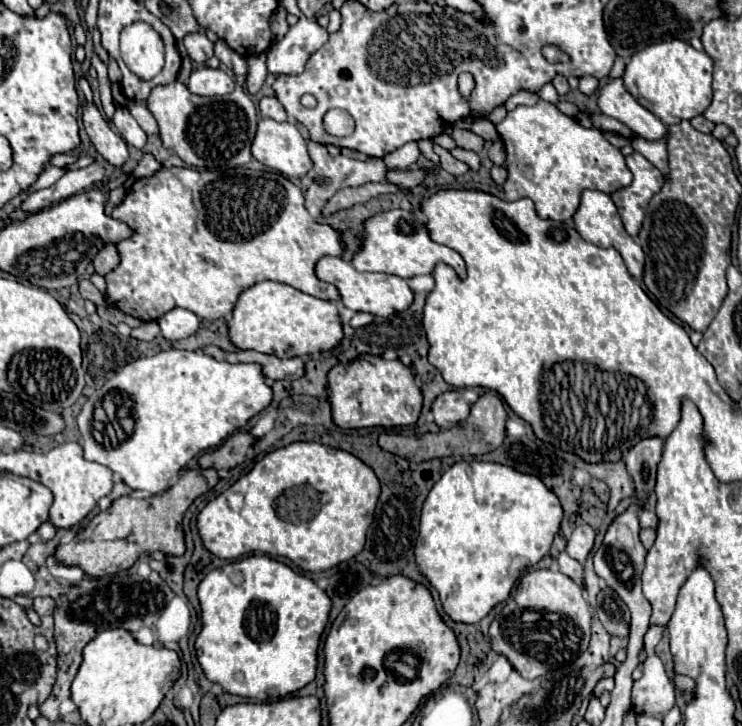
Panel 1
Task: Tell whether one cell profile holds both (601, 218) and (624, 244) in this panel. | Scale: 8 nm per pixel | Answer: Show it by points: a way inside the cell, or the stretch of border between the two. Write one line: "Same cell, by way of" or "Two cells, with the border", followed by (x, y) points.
Same cell, by way of (613, 231)

